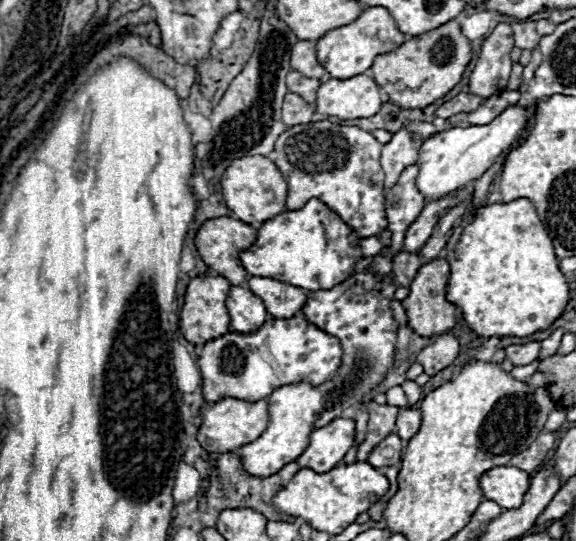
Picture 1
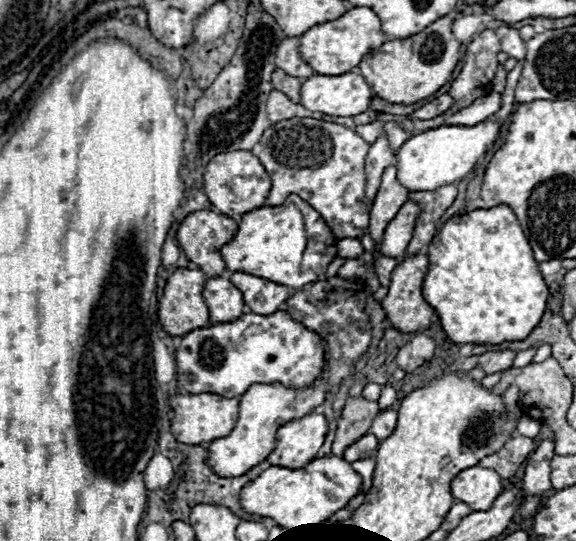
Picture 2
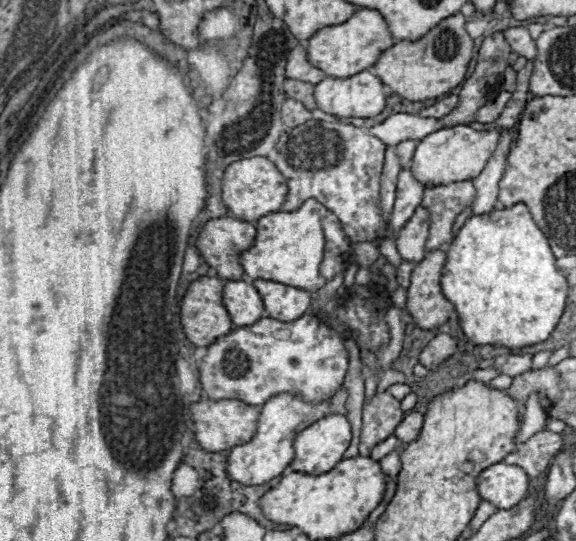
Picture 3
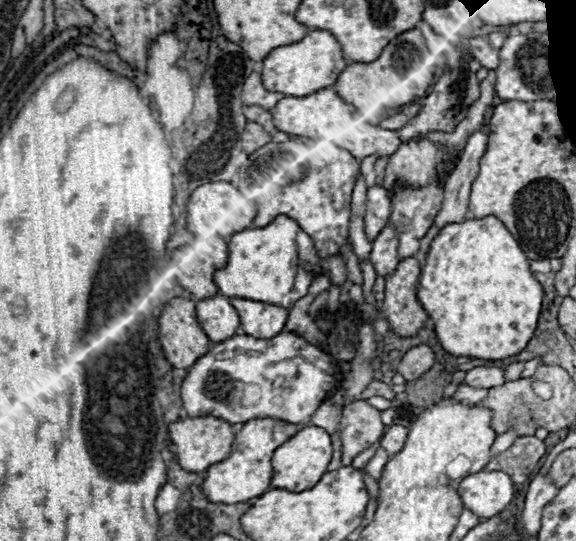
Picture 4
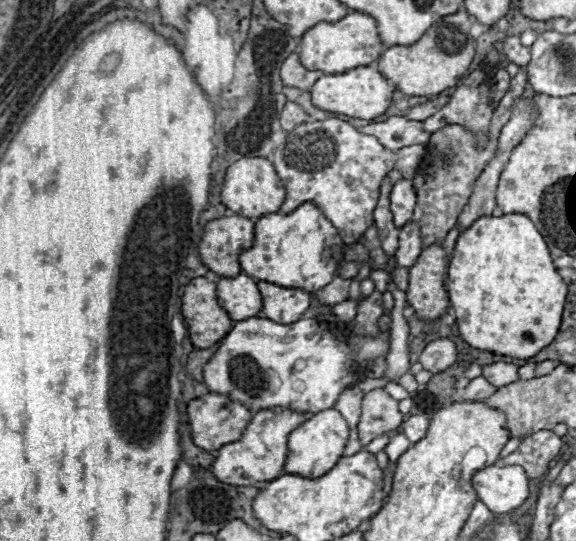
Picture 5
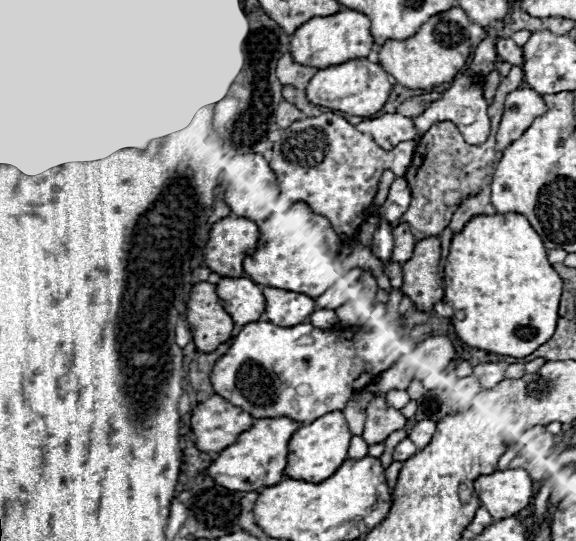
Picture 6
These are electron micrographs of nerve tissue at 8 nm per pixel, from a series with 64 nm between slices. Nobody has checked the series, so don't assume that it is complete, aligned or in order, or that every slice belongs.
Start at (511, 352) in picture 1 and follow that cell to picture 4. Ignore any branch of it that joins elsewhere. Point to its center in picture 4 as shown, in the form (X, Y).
(485, 378)

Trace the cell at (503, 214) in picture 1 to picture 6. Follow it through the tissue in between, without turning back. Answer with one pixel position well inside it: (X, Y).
(506, 297)

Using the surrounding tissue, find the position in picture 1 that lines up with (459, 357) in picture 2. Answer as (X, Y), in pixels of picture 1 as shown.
(482, 355)

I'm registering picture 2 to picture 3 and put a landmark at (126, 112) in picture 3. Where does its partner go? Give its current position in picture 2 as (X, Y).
(112, 102)

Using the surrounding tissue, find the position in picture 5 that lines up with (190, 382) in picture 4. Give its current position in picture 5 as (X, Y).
(211, 362)

